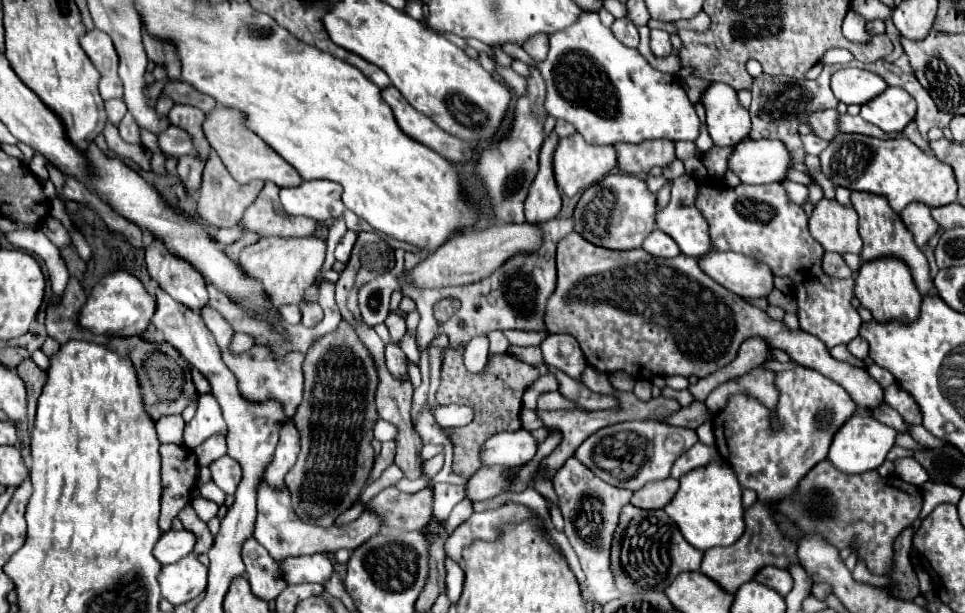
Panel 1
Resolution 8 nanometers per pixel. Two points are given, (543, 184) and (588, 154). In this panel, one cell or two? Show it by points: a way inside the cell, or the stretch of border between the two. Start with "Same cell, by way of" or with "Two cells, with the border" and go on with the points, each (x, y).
Two cells, with the border (559, 139), (556, 150), (552, 155), (552, 167), (556, 185), (562, 196)

